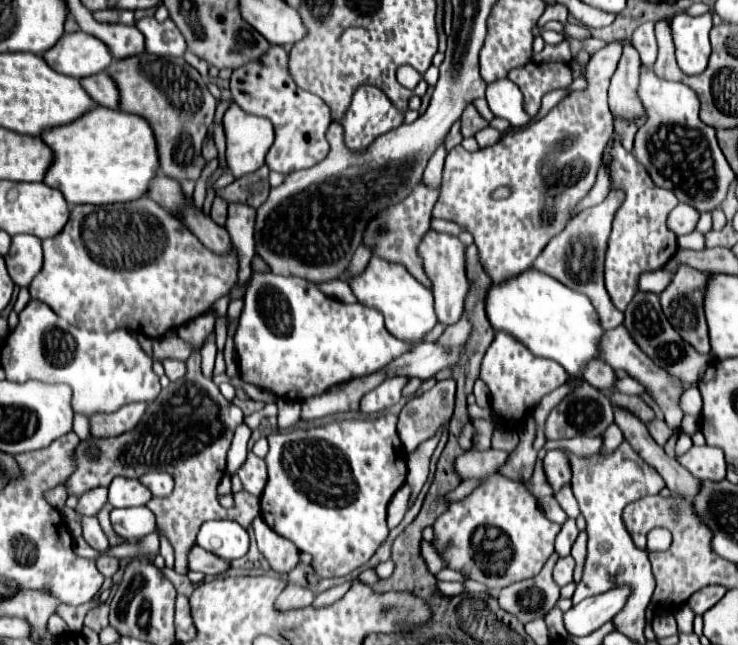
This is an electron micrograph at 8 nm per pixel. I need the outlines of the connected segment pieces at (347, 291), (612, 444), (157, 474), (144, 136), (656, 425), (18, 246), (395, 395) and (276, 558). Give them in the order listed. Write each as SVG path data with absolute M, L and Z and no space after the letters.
M334 279L332 283L322 283L322 285L318 285L318 287L320 287L322 293L326 293L328 297L334 297L334 299L338 299L338 301L342 301L342 303L357 302L356 295L352 293L348 281L344 281L344 279Z
M612 423L606 431L604 431L604 451L614 451L620 443L624 441L624 433L620 433L620 427L616 423Z
M150 471L148 475L140 477L140 483L144 483L154 497L168 497L174 489L174 481L164 471Z
M100 105L68 127L44 131L42 141L54 151L54 163L48 169L44 183L60 189L70 205L128 203L130 199L146 197L148 185L160 175L156 137L148 121L140 115Z
M652 419L650 423L646 423L646 427L658 445L664 445L668 441L668 437L674 433L672 429L668 429L668 425L662 419Z
M14 235L6 267L18 287L28 287L42 267L42 241L34 235Z
M396 375L396 377L388 377L384 379L378 387L374 387L372 391L368 391L360 403L360 409L364 413L376 413L382 411L394 403L400 401L404 387L408 385L410 377L404 375Z
M256 517L252 521L252 527L260 553L266 557L266 561L276 573L288 573L298 565L300 551L296 549L294 543L276 535L276 531L272 531L262 517Z

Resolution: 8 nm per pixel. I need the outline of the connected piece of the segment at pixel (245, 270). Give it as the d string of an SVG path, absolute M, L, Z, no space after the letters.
M230 203L226 229L232 237L234 249L238 251L238 281L236 289L244 287L252 275L252 257L254 257L254 215L256 210L246 204Z

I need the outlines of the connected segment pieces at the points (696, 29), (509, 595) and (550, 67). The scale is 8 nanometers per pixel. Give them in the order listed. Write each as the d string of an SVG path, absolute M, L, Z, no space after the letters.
M678 13L672 17L672 35L676 45L676 61L688 75L702 73L710 57L708 33L712 29L712 13L692 17Z
M554 553L536 577L504 587L498 597L500 607L516 615L522 623L544 617L560 597L560 587L552 579L552 567L556 561L558 555Z
M528 63L508 73L524 95L524 109L536 117L542 107L542 97L556 89L568 89L572 83L572 69L568 63Z

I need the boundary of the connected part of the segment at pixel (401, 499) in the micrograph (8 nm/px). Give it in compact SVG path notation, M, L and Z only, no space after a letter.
M406 483L404 487L400 487L400 491L396 491L396 495L392 497L390 505L388 505L388 527L394 529L406 515L408 511L408 503L410 503L410 495L412 495L412 489L410 485Z

